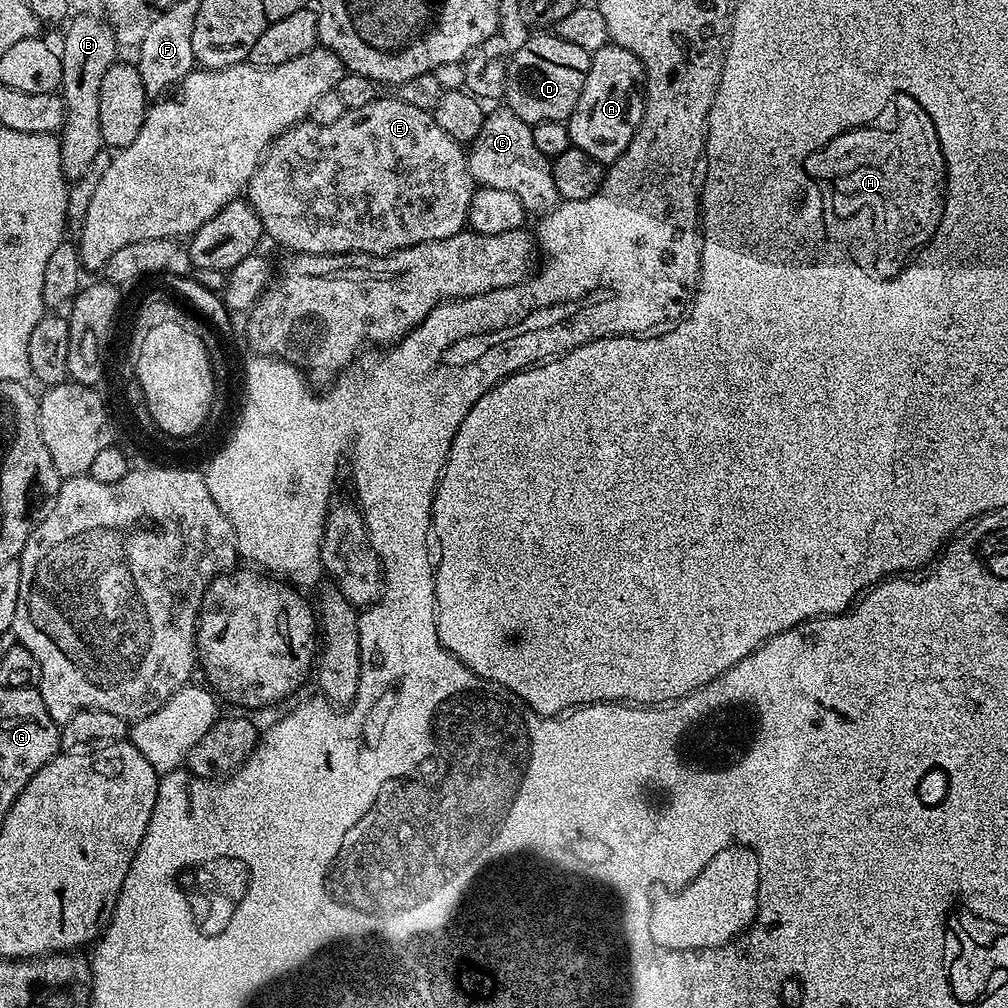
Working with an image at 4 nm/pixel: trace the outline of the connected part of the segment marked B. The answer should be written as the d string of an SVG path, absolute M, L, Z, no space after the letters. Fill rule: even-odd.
M103 15L76 16L67 21L64 48L59 49L62 62L60 88L64 97L64 127L58 133L62 170L66 180L73 182L84 177L101 159L104 148L102 125L98 123L98 98L102 91L102 78L112 64L117 63L118 43L115 32Z

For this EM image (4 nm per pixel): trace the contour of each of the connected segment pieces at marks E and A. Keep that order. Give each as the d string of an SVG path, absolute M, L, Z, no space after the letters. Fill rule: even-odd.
M377 98L370 106L350 108L330 126L318 126L311 122L295 124L273 142L264 153L258 170L250 178L246 189L246 200L252 205L261 220L263 235L274 243L289 248L289 253L305 256L341 256L347 252L361 252L371 256L389 256L410 246L418 246L426 242L434 242L442 238L450 238L454 234L465 231L468 223L468 211L474 191L474 181L468 169L468 158L465 149L442 126L438 126L435 115L429 109L410 106L405 100L393 98L384 100Z
M610 42L602 50L591 53L591 57L578 106L566 123L573 145L607 166L627 150L640 128L646 103L646 77L639 58L617 44Z

